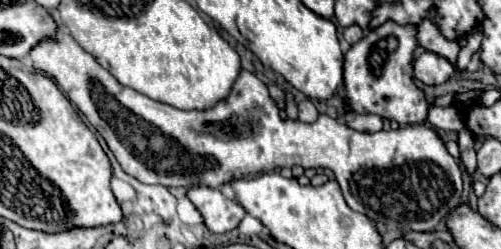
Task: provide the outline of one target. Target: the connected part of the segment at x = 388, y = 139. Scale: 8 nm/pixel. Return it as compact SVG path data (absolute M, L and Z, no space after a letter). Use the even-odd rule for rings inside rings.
M65 30L57 32L57 40L39 42L31 50L31 60L37 70L43 70L51 78L55 78L55 82L65 92L65 96L87 116L91 126L107 140L121 168L127 174L135 176L139 182L161 184L165 188L171 186L219 188L221 184L255 176L259 172L271 172L277 168L291 168L291 166L329 168L333 170L335 180L339 182L347 204L355 212L361 212L389 228L401 228L401 230L411 228L415 232L433 230L457 204L461 204L461 188L463 188L461 166L447 152L441 136L433 126L413 124L413 126L403 126L399 130L381 130L375 134L367 134L367 132L357 132L349 128L345 122L333 120L323 114L311 124L281 120L279 110L271 100L267 86L245 70L241 70L229 96L217 102L211 110L183 112L163 102L151 100L133 88L121 86L111 76L111 72L101 68L95 56L85 52ZM225 122L233 122L233 124L237 122L237 130L229 134L229 138L219 130L219 126Z

